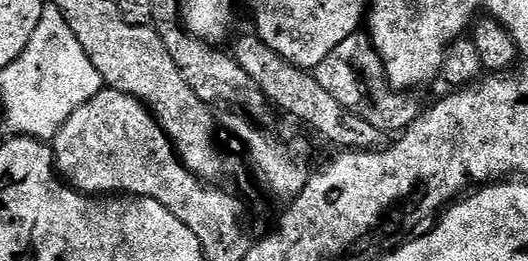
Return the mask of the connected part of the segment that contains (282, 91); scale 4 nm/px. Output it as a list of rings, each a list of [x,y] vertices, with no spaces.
[[[248,32],[237,40],[234,57],[243,71],[258,84],[273,107],[281,106],[298,121],[313,126],[326,141],[340,146],[336,148],[375,150],[385,145],[386,135],[383,130],[374,128],[374,124],[369,124],[367,120],[362,120],[362,116],[350,112],[350,108],[342,108],[342,104],[338,104],[338,100],[334,100],[334,96],[330,96],[330,92],[326,92],[326,88],[318,84],[315,73],[290,64],[285,58],[278,56],[278,52],[274,52],[274,48],[257,38],[255,33]]]

